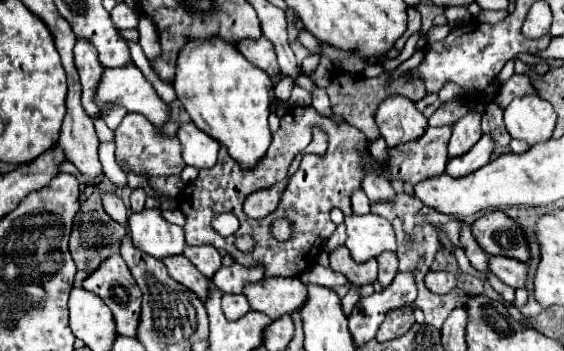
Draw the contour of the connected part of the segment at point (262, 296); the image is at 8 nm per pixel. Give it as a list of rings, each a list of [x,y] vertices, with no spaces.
[[[271,276],[259,282],[247,282],[243,288],[245,298],[251,308],[267,314],[269,318],[279,318],[281,314],[291,314],[305,302],[305,288],[299,278]]]

